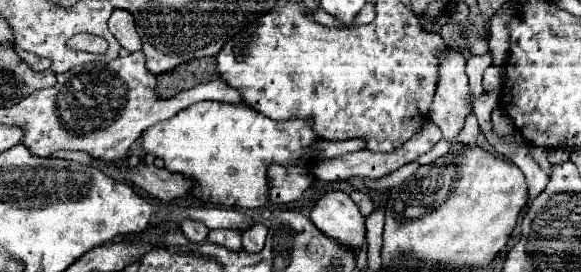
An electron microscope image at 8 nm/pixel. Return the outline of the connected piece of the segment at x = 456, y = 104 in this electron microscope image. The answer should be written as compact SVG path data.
M445 45L445 53L441 59L441 67L439 67L439 81L437 81L437 91L433 95L433 107L429 109L429 119L441 129L443 137L447 140L458 136L461 127L465 125L467 115L473 111L477 121L489 121L491 123L491 113L493 109L499 107L499 89L493 91L483 91L479 97L473 97L469 93L469 81L465 75L465 57L463 53L455 51L453 47Z

